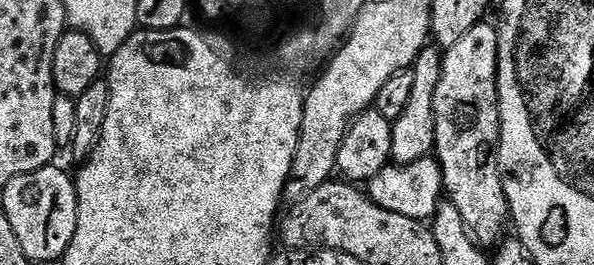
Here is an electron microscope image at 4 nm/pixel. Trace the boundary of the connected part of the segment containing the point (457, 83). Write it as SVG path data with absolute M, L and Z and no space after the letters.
M488 21L475 23L453 47L447 48L433 95L435 158L443 171L443 190L462 213L477 244L492 249L501 242L500 226L509 218L508 198L500 169L500 102L496 88L499 30Z

